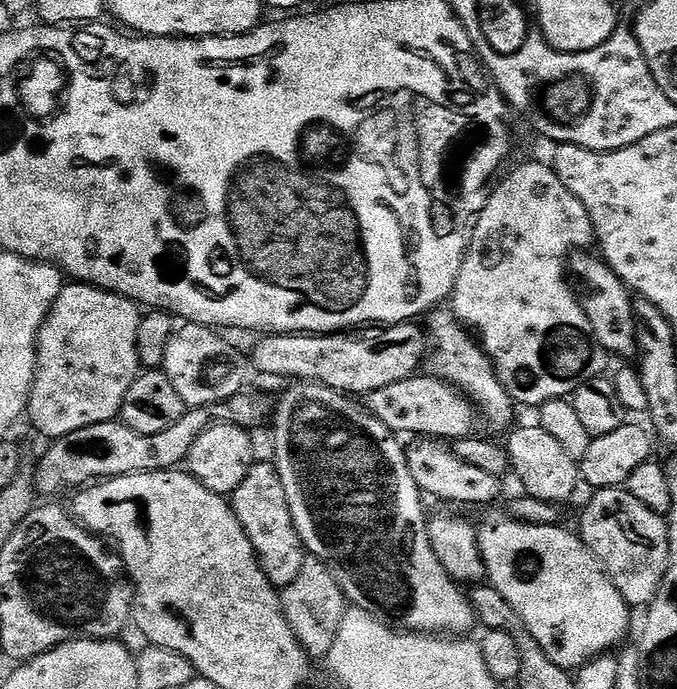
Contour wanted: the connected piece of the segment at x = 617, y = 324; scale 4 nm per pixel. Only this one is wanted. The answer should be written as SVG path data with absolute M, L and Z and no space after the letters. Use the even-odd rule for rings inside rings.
M576 250L569 255L566 265L571 279L584 289L579 289L580 305L586 310L586 318L590 318L592 336L605 353L616 356L637 355L636 319L634 318L633 293L627 284L621 282L618 274L599 255L588 250Z

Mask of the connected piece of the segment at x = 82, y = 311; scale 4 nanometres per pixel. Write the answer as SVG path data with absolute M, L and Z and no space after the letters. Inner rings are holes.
M65 283L36 339L36 377L26 413L27 419L32 419L33 426L45 436L45 441L51 442L66 434L74 434L74 430L86 430L86 426L98 426L120 416L126 390L134 386L142 371L138 358L141 315L136 301L127 300L117 292L96 288L93 284Z

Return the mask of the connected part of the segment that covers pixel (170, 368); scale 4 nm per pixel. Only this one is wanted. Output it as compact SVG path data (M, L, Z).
M185 323L183 326L177 327L175 334L172 336L172 341L170 346L166 346L166 358L164 359L164 366L162 371L168 375L170 382L174 382L174 390L178 390L178 394L182 398L182 402L188 408L201 408L207 404L217 404L222 400L229 400L231 396L236 396L245 387L244 384L244 364L246 368L246 360L240 357L240 352L231 344L228 340L223 340L221 333L219 331L213 330L211 328L205 328L203 324L190 324Z

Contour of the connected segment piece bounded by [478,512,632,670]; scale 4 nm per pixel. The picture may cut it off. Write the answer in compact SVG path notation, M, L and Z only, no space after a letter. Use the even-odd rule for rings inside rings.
M496 512L486 517L484 525L481 523L478 528L486 580L518 610L538 646L546 650L550 662L560 668L575 670L609 653L615 644L622 643L632 620L628 613L631 612L630 606L579 535L575 531L567 532L564 526L524 524L505 513L504 516Z

